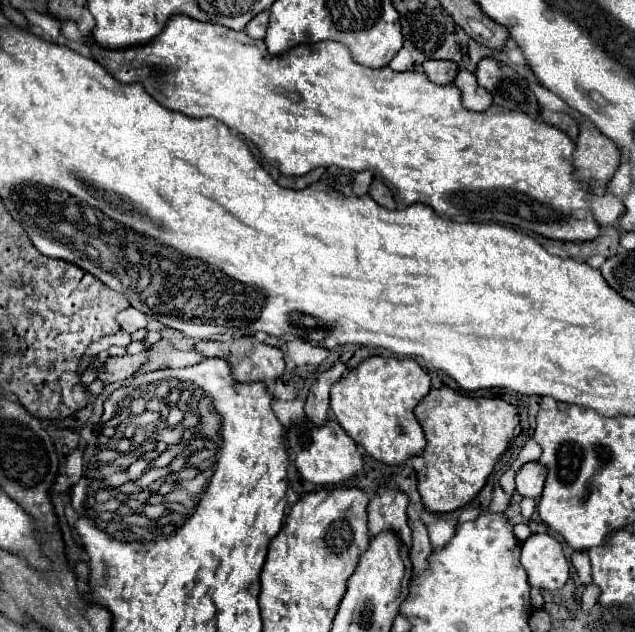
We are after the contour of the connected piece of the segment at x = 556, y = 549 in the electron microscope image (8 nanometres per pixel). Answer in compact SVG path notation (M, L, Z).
M531 534L523 544L521 544L521 564L527 570L529 584L543 588L543 590L559 590L569 578L569 564L565 560L561 544L549 536L549 534Z

